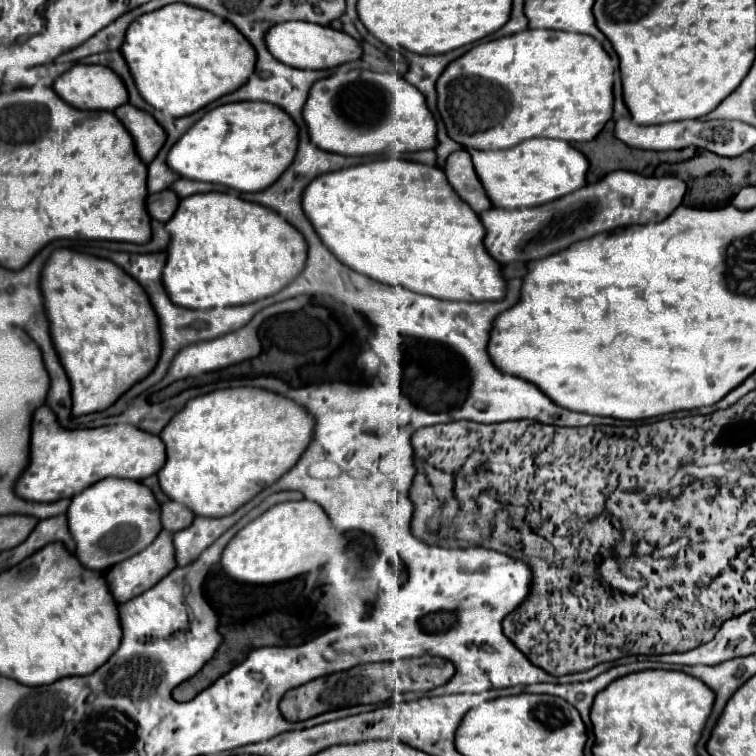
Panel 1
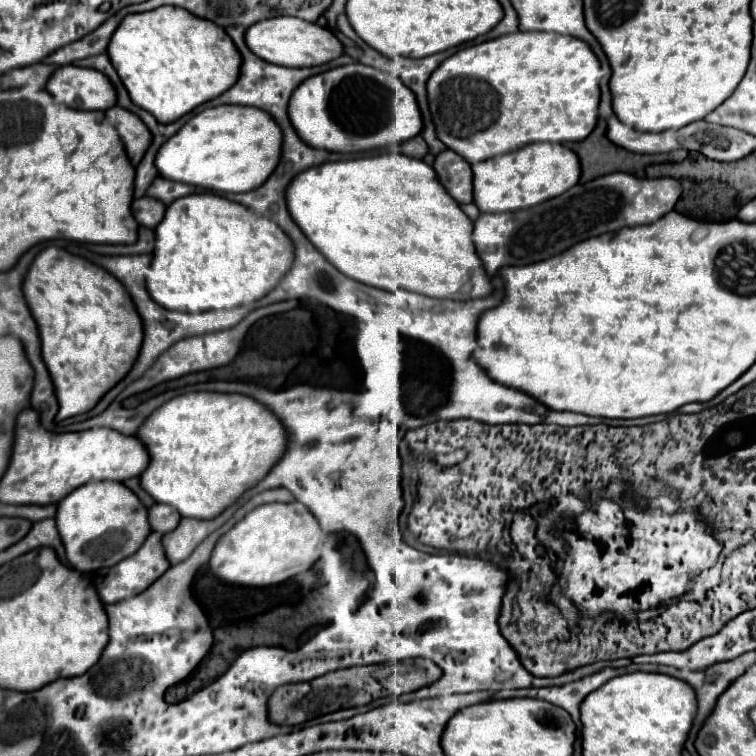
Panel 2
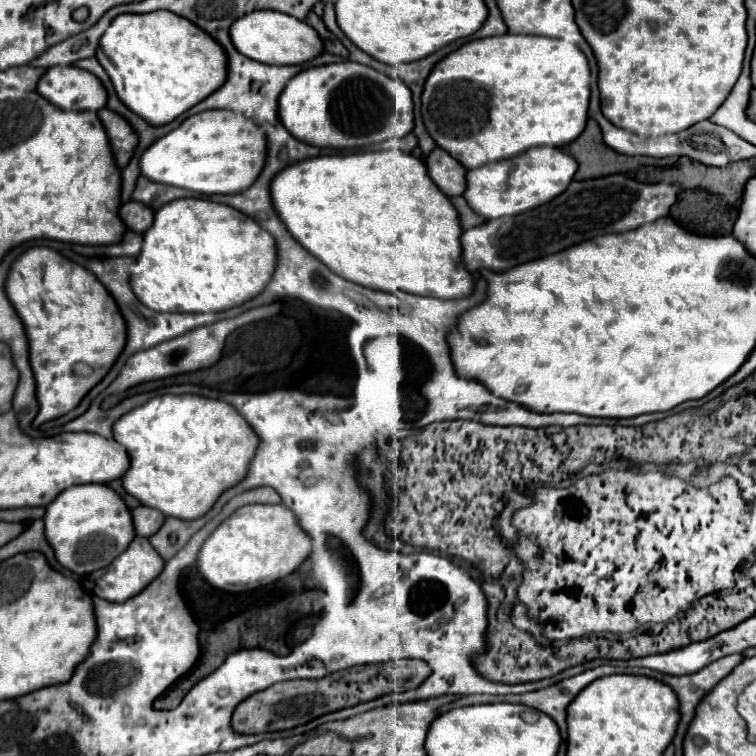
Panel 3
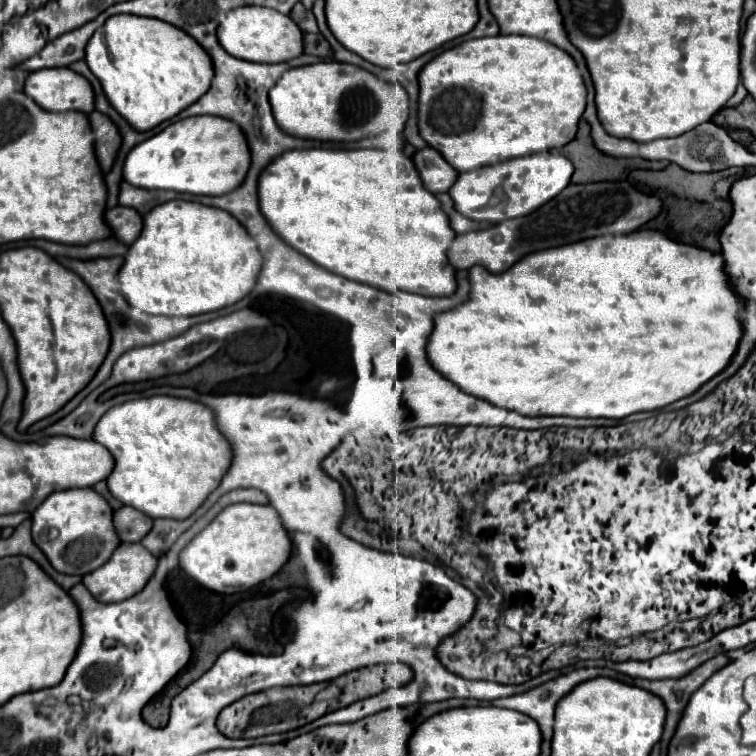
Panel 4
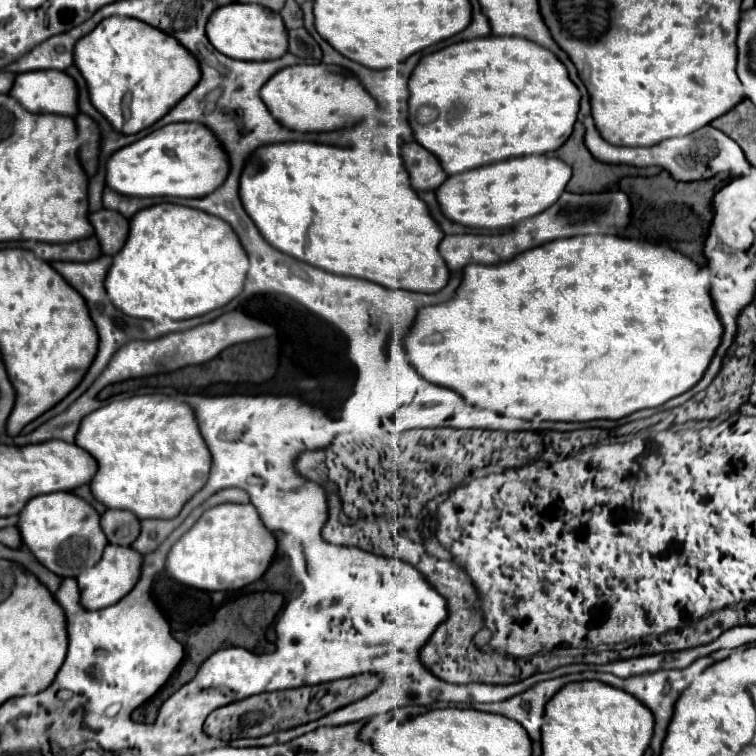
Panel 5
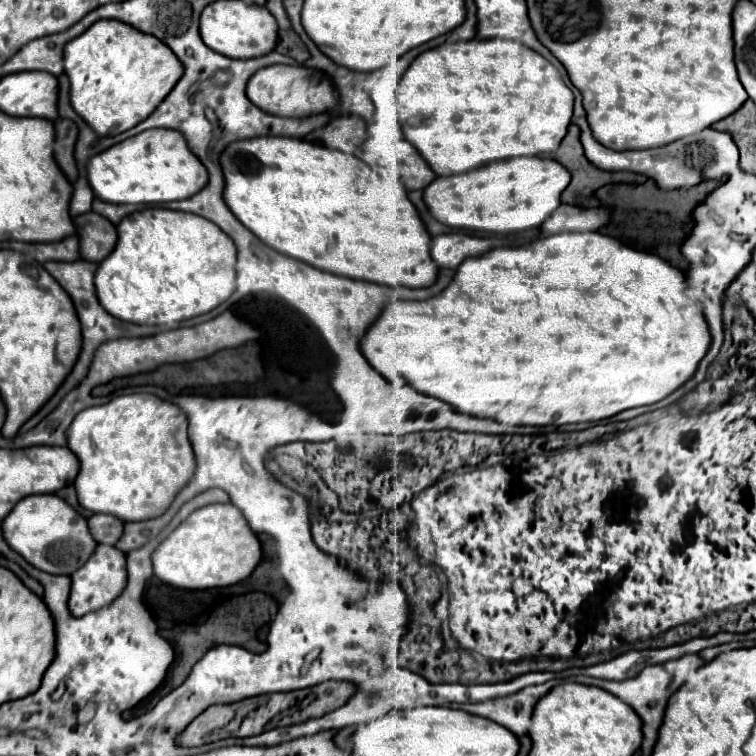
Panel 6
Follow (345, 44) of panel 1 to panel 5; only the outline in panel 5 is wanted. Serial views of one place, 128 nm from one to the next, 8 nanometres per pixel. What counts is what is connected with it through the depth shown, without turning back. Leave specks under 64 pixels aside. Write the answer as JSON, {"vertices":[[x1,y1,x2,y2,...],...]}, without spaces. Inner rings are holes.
{"vertices":[[232,2,216,8,208,18,206,36,218,52,236,60,274,60,286,54,288,46,288,34,280,14,260,4]]}

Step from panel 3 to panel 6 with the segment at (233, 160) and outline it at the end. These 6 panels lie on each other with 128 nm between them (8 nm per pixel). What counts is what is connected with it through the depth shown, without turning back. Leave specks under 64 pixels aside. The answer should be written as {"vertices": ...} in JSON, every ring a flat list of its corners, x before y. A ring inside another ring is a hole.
{"vertices":[[146,130,108,150,92,156,86,166,88,184,94,196,110,204,160,204,184,200,208,182,204,166,188,152,184,138,176,130]]}

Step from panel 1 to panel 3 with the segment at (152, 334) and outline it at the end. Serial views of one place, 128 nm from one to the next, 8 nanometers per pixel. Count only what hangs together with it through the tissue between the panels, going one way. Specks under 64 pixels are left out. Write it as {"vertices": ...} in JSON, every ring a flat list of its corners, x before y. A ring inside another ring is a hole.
{"vertices":[[32,246,14,260,6,278,6,294,24,324,30,344,30,368,34,372,36,398,40,404,32,426,40,426,74,410,86,392,106,376,108,368,112,368,116,356,120,354,120,348,124,348,124,318,120,316,116,302,108,296,106,288,92,276,92,272,70,262,48,246],[76,364,86,364,90,374,74,372]]}

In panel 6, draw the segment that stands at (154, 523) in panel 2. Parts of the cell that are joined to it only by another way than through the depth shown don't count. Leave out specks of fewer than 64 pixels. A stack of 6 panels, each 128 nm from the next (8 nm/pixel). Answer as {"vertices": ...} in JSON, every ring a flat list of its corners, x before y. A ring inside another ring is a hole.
{"vertices":[[90,516,88,518,88,530,92,538,98,544,116,544,116,540,122,536,122,520,114,520,114,516]]}

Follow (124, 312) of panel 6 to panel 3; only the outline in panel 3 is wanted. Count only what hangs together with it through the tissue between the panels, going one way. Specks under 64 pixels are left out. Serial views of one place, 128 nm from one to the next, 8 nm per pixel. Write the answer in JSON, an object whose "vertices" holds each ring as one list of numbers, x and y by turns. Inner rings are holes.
{"vertices":[[182,198,156,210,154,224,144,232,142,250,136,256,130,288,132,294,154,312,222,312,258,296,264,290,264,284,268,284,274,264,274,240,260,230,252,218,226,204,202,198]]}

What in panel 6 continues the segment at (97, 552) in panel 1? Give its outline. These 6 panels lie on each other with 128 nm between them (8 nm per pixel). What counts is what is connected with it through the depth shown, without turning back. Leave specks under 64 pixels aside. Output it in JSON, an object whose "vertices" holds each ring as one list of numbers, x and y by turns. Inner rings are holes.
{"vertices":[[54,494,22,498,2,520,2,536,6,544,28,564,48,574,70,576,88,560,88,556,96,548,96,542,86,528,86,520]]}

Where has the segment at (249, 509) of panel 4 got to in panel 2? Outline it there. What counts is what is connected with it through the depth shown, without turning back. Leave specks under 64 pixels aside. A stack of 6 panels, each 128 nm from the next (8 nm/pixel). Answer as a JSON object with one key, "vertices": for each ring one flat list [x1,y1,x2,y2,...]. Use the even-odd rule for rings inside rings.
{"vertices":[[262,504,216,542,208,566,214,576,230,584,272,586,306,572,320,558,324,540,316,518,302,504]]}

